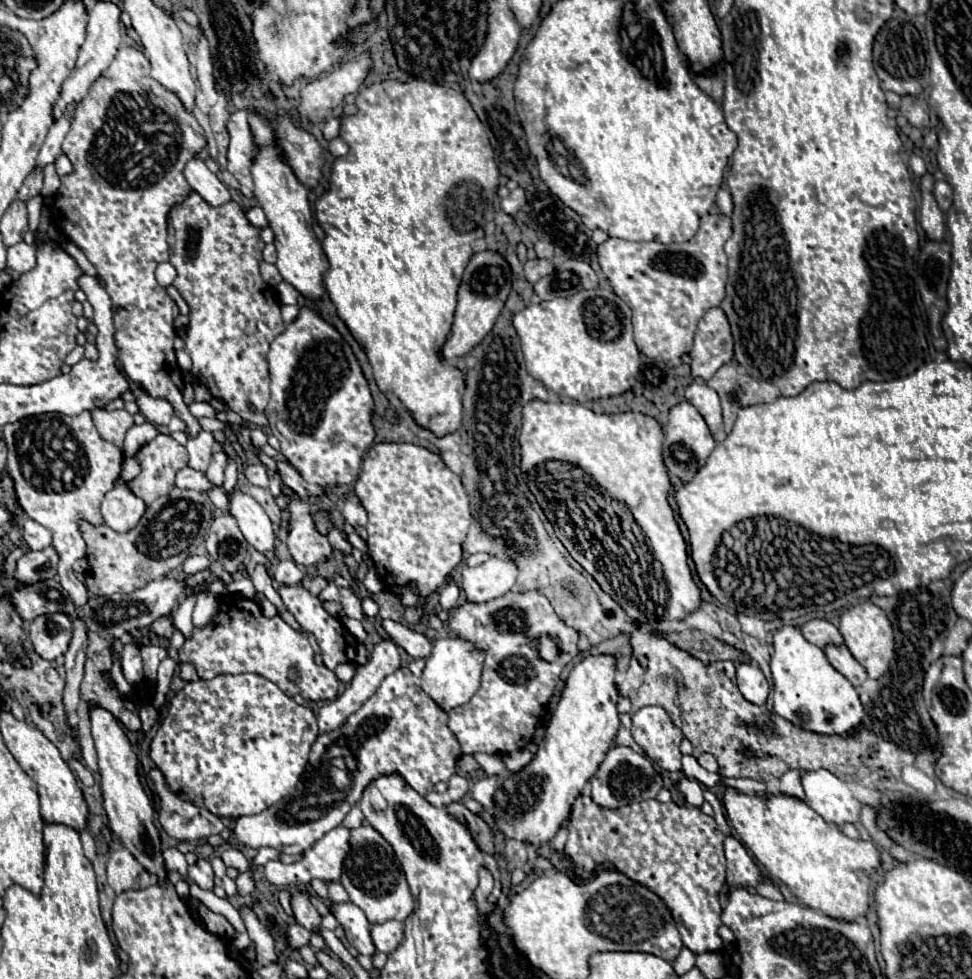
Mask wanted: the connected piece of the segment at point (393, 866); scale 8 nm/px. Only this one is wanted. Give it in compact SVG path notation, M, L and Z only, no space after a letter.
M360 825L358 829L352 829L350 845L352 847L344 859L344 871L340 879L350 895L350 901L364 911L370 923L384 923L388 919L404 921L414 909L414 899L408 891L406 877L392 847L370 825Z

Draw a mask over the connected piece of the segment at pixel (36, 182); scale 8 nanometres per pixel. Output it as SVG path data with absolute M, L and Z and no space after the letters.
M36 167L36 169L24 179L24 183L22 183L20 191L18 191L18 197L20 197L22 201L28 201L32 195L38 195L40 189L42 189L42 169Z

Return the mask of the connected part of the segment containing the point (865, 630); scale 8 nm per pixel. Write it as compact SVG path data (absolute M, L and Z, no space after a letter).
M864 601L846 609L840 617L838 629L846 641L846 647L850 649L854 659L868 671L870 679L878 679L888 671L888 665L894 657L894 631L886 613L878 605L874 605L872 601Z

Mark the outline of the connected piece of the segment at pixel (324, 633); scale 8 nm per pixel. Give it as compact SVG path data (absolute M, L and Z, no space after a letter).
M282 585L282 587L278 589L278 593L280 593L282 601L286 603L288 611L294 613L296 621L298 621L306 631L310 631L310 633L316 635L318 645L320 645L320 649L322 649L324 665L326 665L328 669L334 669L334 667L340 665L340 663L350 663L350 660L356 657L356 649L358 646L356 638L348 633L346 627L342 625L342 621L338 621L336 617L332 617L330 613L326 613L326 609L322 607L322 601L320 601L318 597L310 595L302 585L294 585L294 587Z

